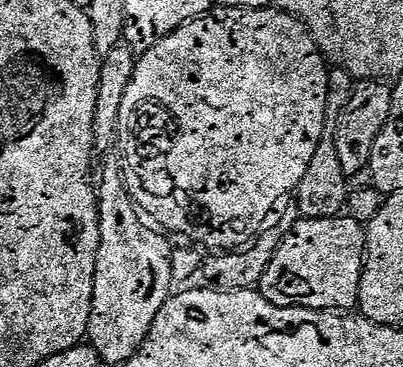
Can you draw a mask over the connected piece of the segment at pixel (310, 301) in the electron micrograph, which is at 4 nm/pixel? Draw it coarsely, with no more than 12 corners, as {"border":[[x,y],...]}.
{"border":[[301,217],[258,287],[270,304],[355,311],[365,227]]}

